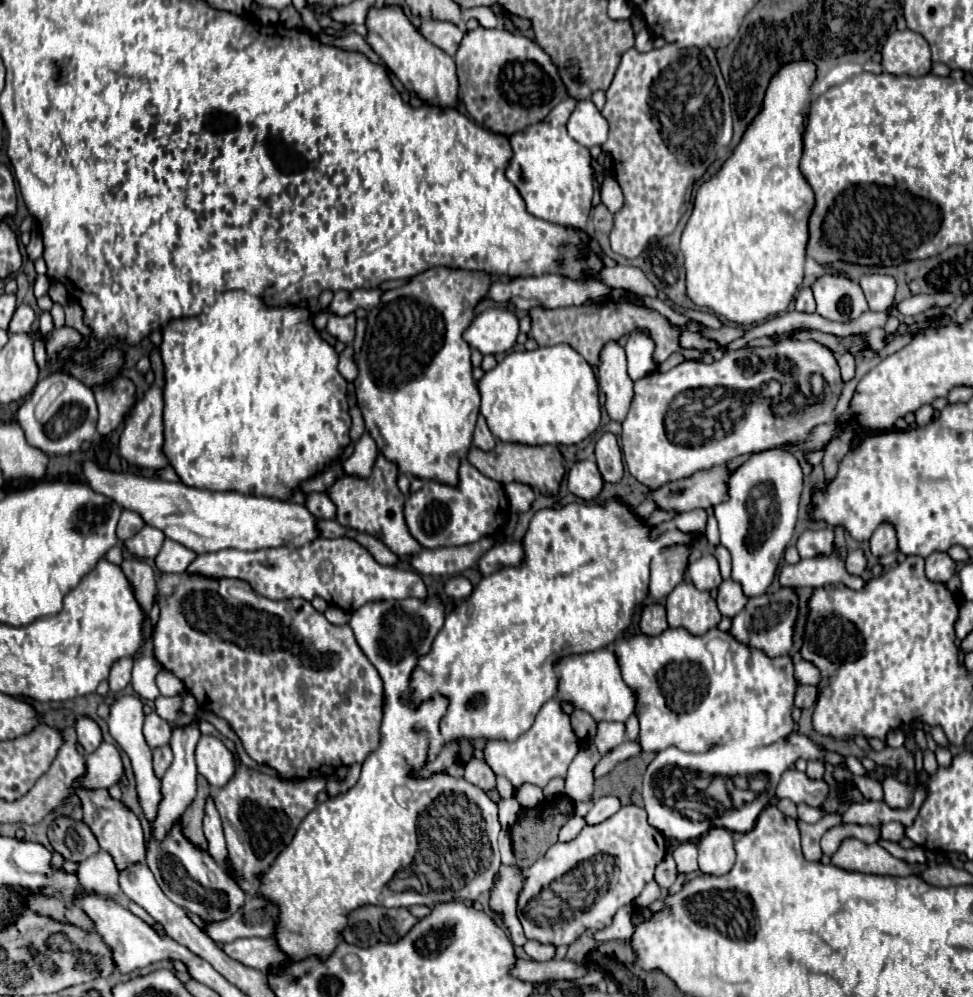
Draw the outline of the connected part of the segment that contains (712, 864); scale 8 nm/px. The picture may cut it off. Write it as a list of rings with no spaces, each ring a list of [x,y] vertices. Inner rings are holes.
[[[710,828],[700,840],[698,846],[698,864],[700,872],[708,876],[724,876],[734,866],[734,840],[726,828]]]

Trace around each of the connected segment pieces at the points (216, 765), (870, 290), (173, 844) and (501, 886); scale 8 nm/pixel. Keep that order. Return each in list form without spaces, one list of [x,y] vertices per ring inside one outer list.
[[[200,736],[200,742],[196,746],[196,766],[198,772],[208,778],[212,788],[222,788],[236,772],[234,756],[224,746],[220,736]]]
[[[864,274],[860,278],[860,286],[868,300],[870,310],[886,310],[894,304],[896,280],[886,274]]]
[[[174,822],[164,840],[156,840],[152,834],[146,846],[146,866],[152,870],[162,892],[178,906],[194,912],[204,922],[218,922],[232,916],[238,908],[244,906],[242,888],[220,868],[212,856],[200,846],[192,844],[184,832],[180,822]]]
[[[500,866],[490,896],[490,906],[494,912],[502,914],[504,926],[510,930],[514,946],[526,944],[526,936],[520,928],[520,922],[516,920],[516,896],[520,892],[520,884],[522,874],[516,866]]]

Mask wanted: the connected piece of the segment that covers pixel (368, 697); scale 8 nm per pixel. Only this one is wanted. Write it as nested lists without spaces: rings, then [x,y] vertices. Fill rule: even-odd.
[[[184,572],[182,574],[164,574],[158,582],[158,592],[160,592],[160,600],[164,600],[164,604],[160,604],[160,620],[158,620],[156,632],[154,632],[156,660],[184,682],[186,690],[190,694],[194,694],[194,698],[198,700],[198,706],[202,710],[214,712],[216,716],[224,718],[232,726],[232,730],[242,740],[244,750],[256,764],[260,764],[260,766],[266,764],[266,766],[274,768],[278,772],[280,780],[320,778],[320,776],[328,776],[328,774],[336,772],[342,766],[362,762],[368,756],[368,752],[372,752],[378,746],[378,740],[380,740],[378,728],[380,728],[380,716],[382,716],[382,680],[380,680],[376,668],[368,662],[368,658],[356,644],[354,632],[348,624],[344,624],[344,626],[330,624],[324,618],[324,614],[318,612],[308,600],[262,598],[260,594],[252,592],[252,588],[248,584],[244,584],[244,580],[200,580],[200,576],[196,576],[196,580],[184,580]]]

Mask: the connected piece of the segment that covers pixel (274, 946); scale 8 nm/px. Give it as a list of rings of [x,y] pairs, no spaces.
[[[240,938],[240,940],[234,940],[230,944],[224,944],[222,950],[242,962],[244,966],[250,966],[250,968],[256,968],[260,972],[266,972],[268,966],[280,966],[280,964],[286,964],[290,962],[290,956],[284,954],[280,948],[278,948],[278,942],[274,938]]]

